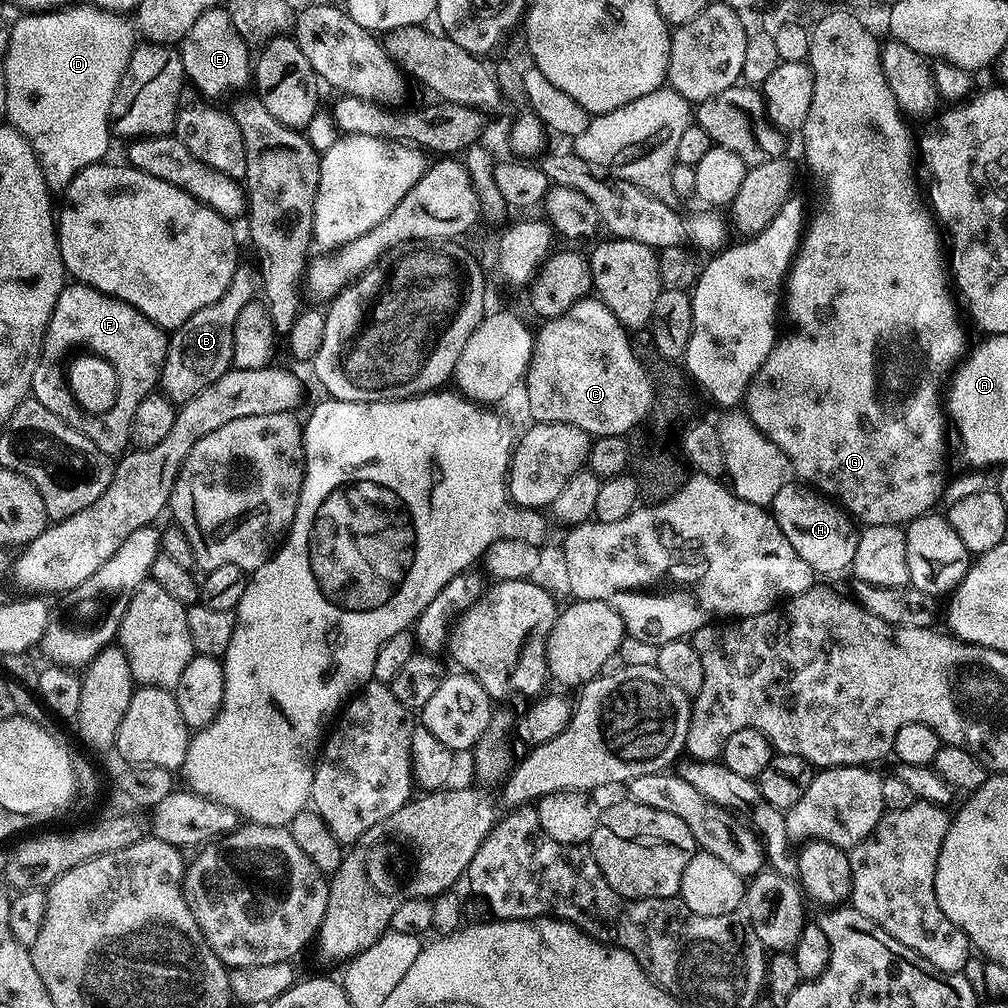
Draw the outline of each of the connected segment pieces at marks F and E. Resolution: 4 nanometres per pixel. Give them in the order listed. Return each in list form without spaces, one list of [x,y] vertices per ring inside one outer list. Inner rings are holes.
[[[69,283],[54,306],[54,314],[44,335],[44,349],[40,352],[32,379],[31,399],[42,402],[50,414],[58,414],[58,418],[62,418],[71,428],[86,434],[86,438],[90,438],[90,442],[94,442],[94,446],[98,446],[98,450],[110,458],[119,457],[130,448],[134,410],[138,410],[139,404],[157,391],[169,339],[165,329],[146,318],[146,314],[134,306],[115,300],[113,296],[107,296],[88,284]],[[77,350],[101,356],[118,372],[114,406],[110,406],[110,410],[101,417],[85,414],[68,389],[64,363]]]
[[[217,6],[206,10],[190,26],[190,30],[184,35],[178,45],[180,61],[184,67],[184,75],[189,81],[192,80],[205,92],[208,98],[220,96],[230,88],[236,88],[250,80],[250,60],[248,64],[248,52],[250,46],[234,30],[234,22],[230,22],[230,14],[227,7]]]

